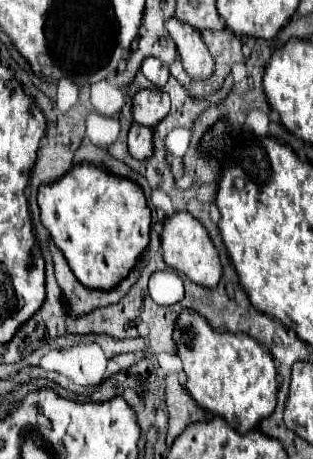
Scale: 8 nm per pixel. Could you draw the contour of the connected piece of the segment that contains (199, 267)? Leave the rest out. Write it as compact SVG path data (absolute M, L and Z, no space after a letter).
M179 211L173 213L171 217L165 219L165 229L161 235L161 247L163 247L163 259L169 267L173 267L175 271L183 273L189 281L207 287L207 289L215 289L221 281L223 275L223 267L219 263L219 255L215 245L211 243L205 227L187 211Z

